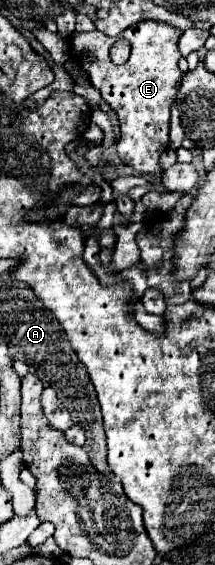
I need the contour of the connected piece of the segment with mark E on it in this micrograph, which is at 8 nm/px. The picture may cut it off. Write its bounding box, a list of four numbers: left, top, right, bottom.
[70,21,182,175]

